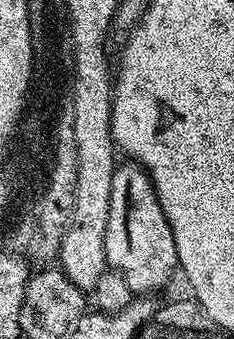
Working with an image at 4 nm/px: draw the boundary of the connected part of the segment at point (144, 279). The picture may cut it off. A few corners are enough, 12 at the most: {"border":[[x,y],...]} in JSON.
{"border":[[142,166],[113,171],[105,261],[153,296],[178,269]]}

